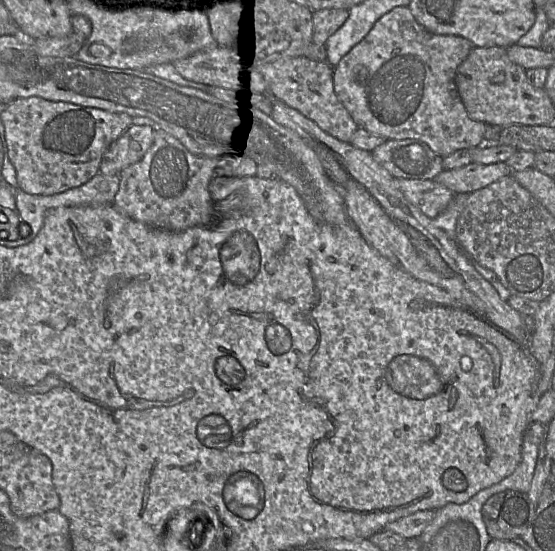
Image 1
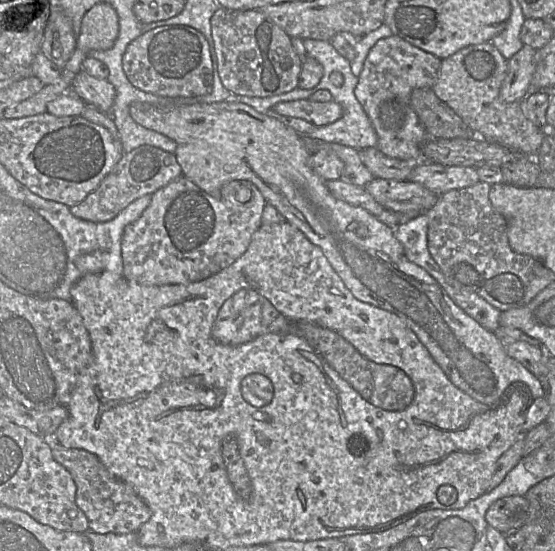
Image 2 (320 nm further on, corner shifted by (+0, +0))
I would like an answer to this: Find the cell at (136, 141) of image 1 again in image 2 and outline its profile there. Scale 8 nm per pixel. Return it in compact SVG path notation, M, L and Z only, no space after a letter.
M142 145L124 153L96 190L82 202L70 208L77 218L101 223L114 219L123 209L136 199L166 186L182 175L182 169L173 153L163 151L150 145Z

